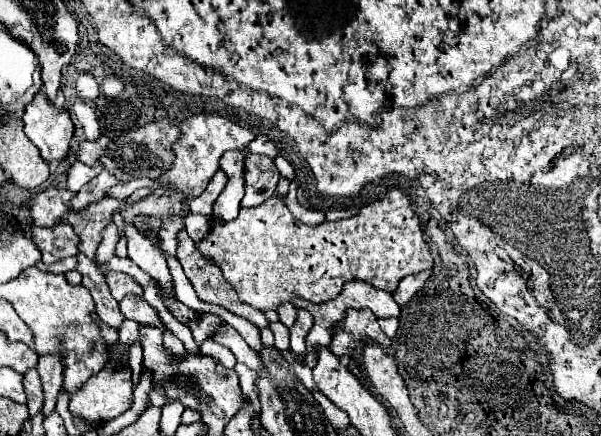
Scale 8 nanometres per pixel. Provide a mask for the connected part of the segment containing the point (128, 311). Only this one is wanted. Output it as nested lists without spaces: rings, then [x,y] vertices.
[[[127,296],[121,302],[121,312],[125,318],[141,322],[141,324],[155,324],[157,328],[161,328],[161,320],[155,318],[155,308],[151,308],[145,300],[135,298],[135,296]]]

